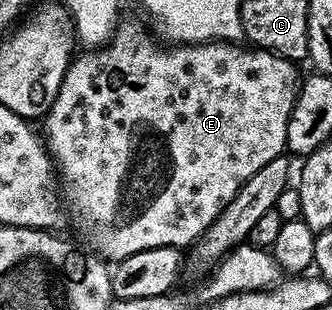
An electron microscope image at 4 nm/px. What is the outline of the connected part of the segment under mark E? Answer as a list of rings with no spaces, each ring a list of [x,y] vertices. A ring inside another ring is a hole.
[[[122,21],[114,29],[113,36],[106,45],[90,49],[85,52],[89,54],[81,54],[78,58],[76,55],[70,61],[67,72],[63,76],[63,84],[57,92],[57,98],[54,99],[53,106],[43,119],[46,130],[44,133],[47,135],[47,149],[59,167],[60,177],[62,174],[66,178],[65,190],[69,193],[73,214],[77,217],[78,224],[85,229],[86,240],[94,246],[90,247],[105,260],[110,260],[109,258],[120,260],[135,252],[143,252],[147,248],[156,246],[185,248],[196,243],[197,239],[205,233],[206,228],[217,219],[221,209],[236,196],[241,185],[251,176],[255,176],[255,172],[259,172],[263,164],[271,164],[271,160],[282,157],[286,153],[287,120],[293,111],[293,101],[297,98],[299,86],[299,77],[297,78],[296,72],[293,71],[294,63],[288,58],[281,57],[280,54],[274,54],[272,50],[256,48],[243,50],[237,46],[239,44],[226,44],[221,40],[204,44],[173,44],[166,48],[154,41],[148,33],[145,35],[135,23],[124,22]],[[137,130],[157,130],[159,137],[169,141],[165,146],[166,151],[161,150],[157,154],[157,191],[153,194],[153,214],[145,210],[145,178],[143,175],[127,175],[125,186],[121,186],[119,179],[113,178],[113,169],[116,168],[117,162],[139,162],[143,168],[148,166],[149,162],[145,159],[144,152],[141,151],[141,134]]]

